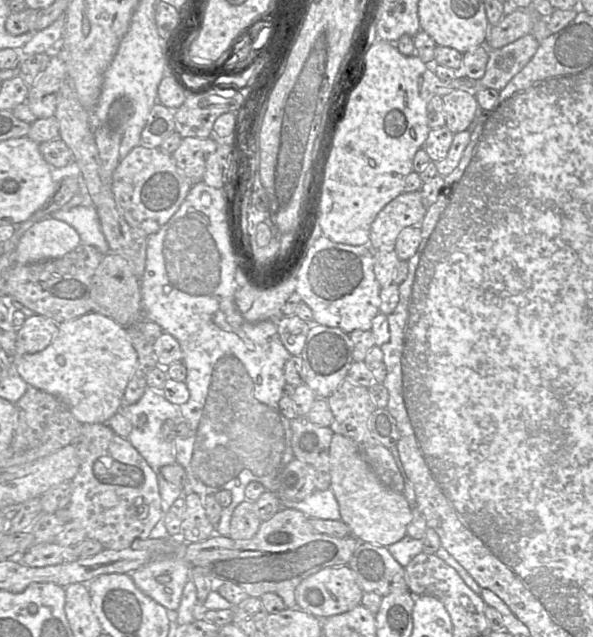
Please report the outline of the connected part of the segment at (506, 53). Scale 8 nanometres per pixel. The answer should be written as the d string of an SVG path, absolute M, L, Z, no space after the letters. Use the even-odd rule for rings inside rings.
M529 33L504 47L489 49L485 74L478 81L472 81L471 92L475 95L486 88L501 91L530 61L538 47L539 42Z

